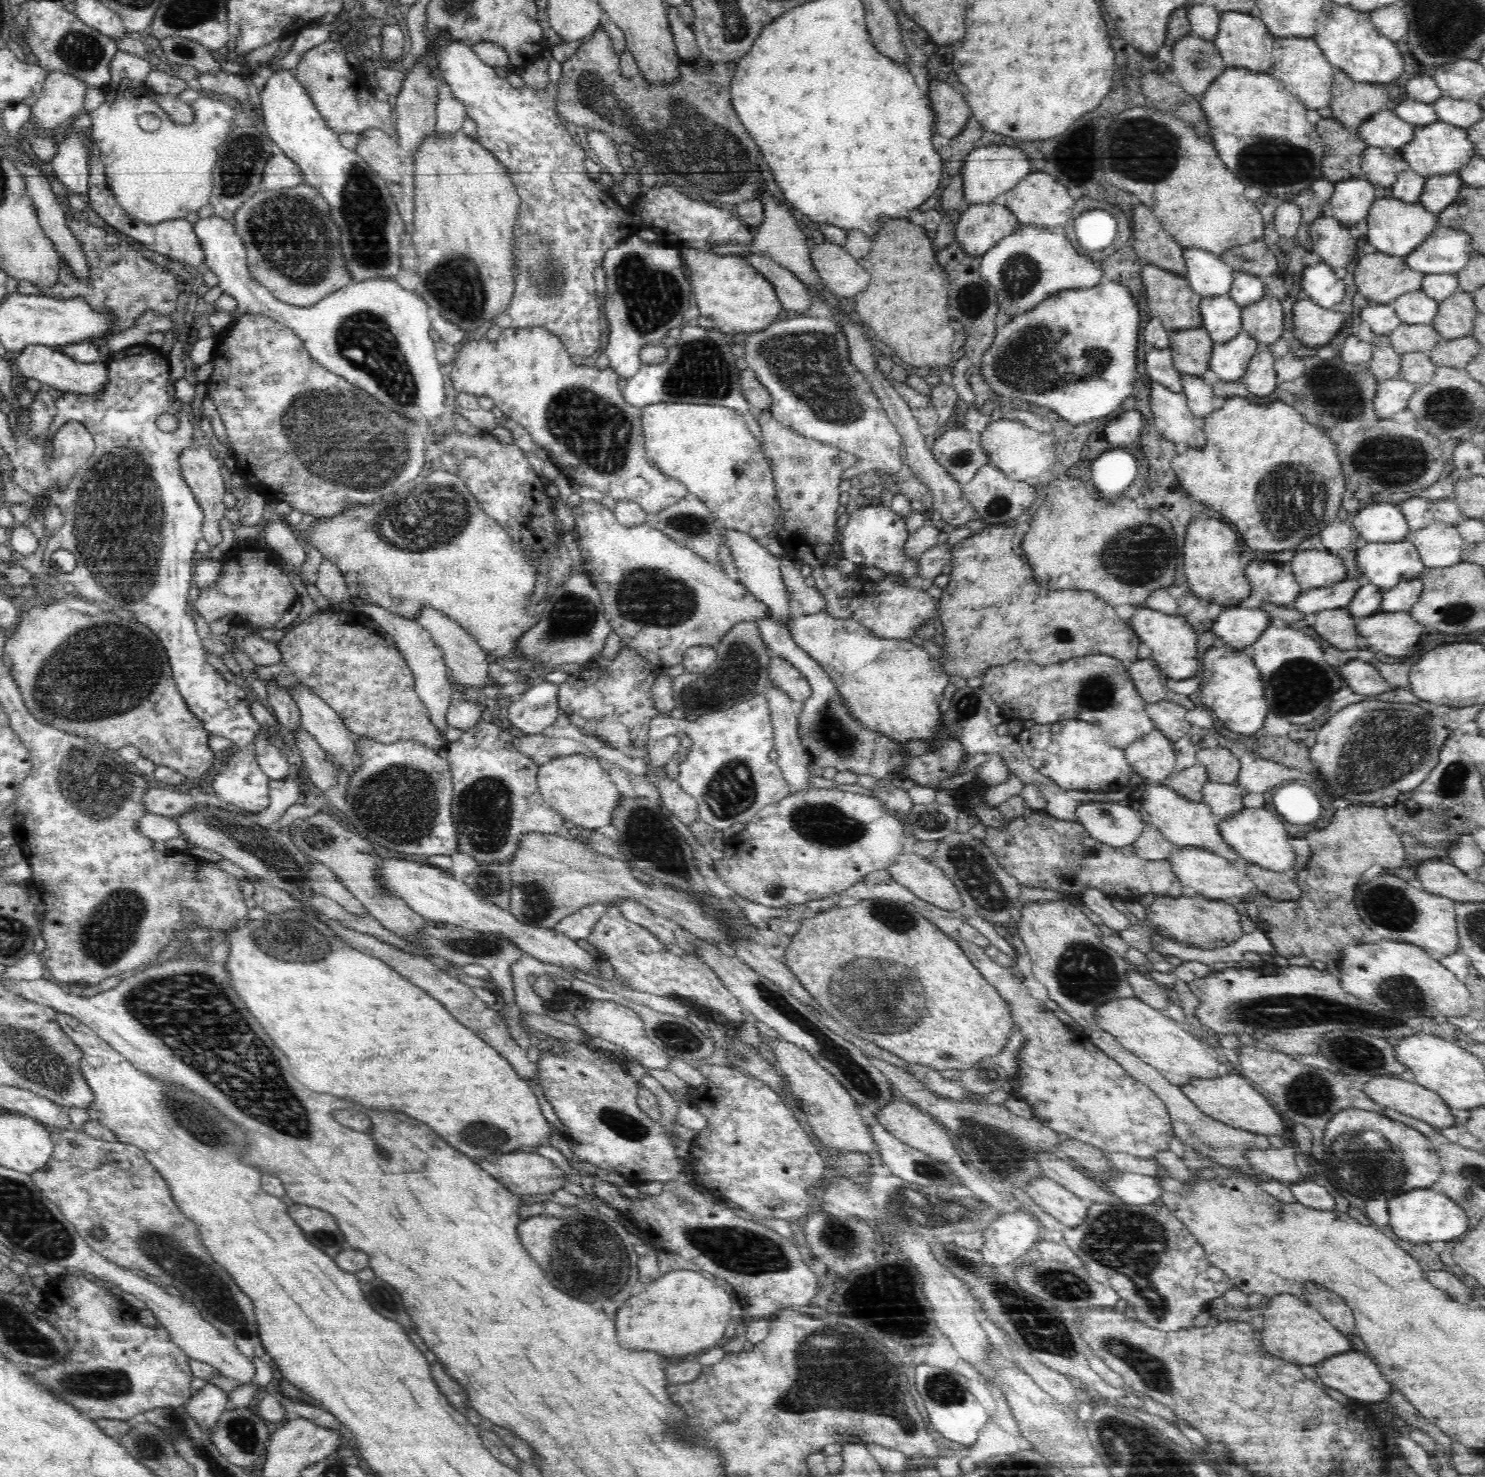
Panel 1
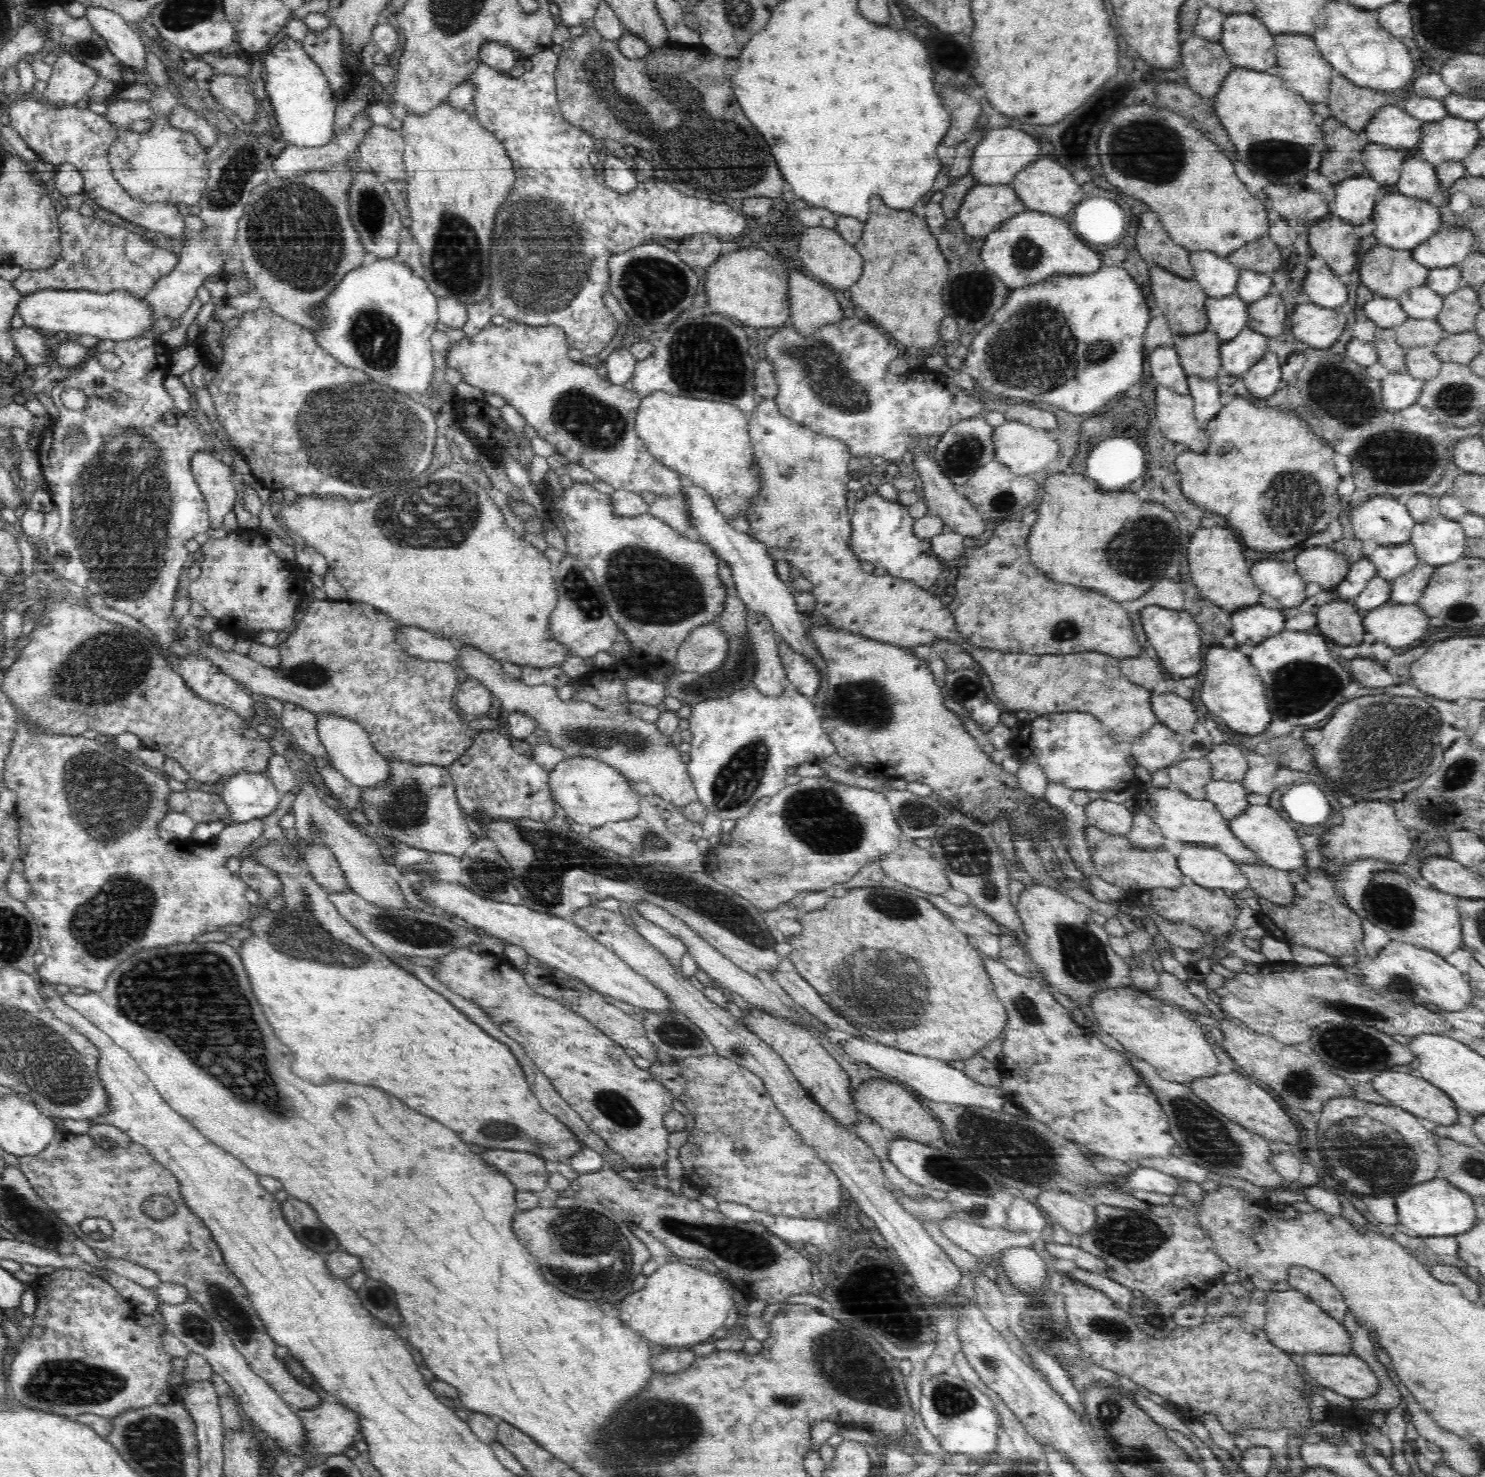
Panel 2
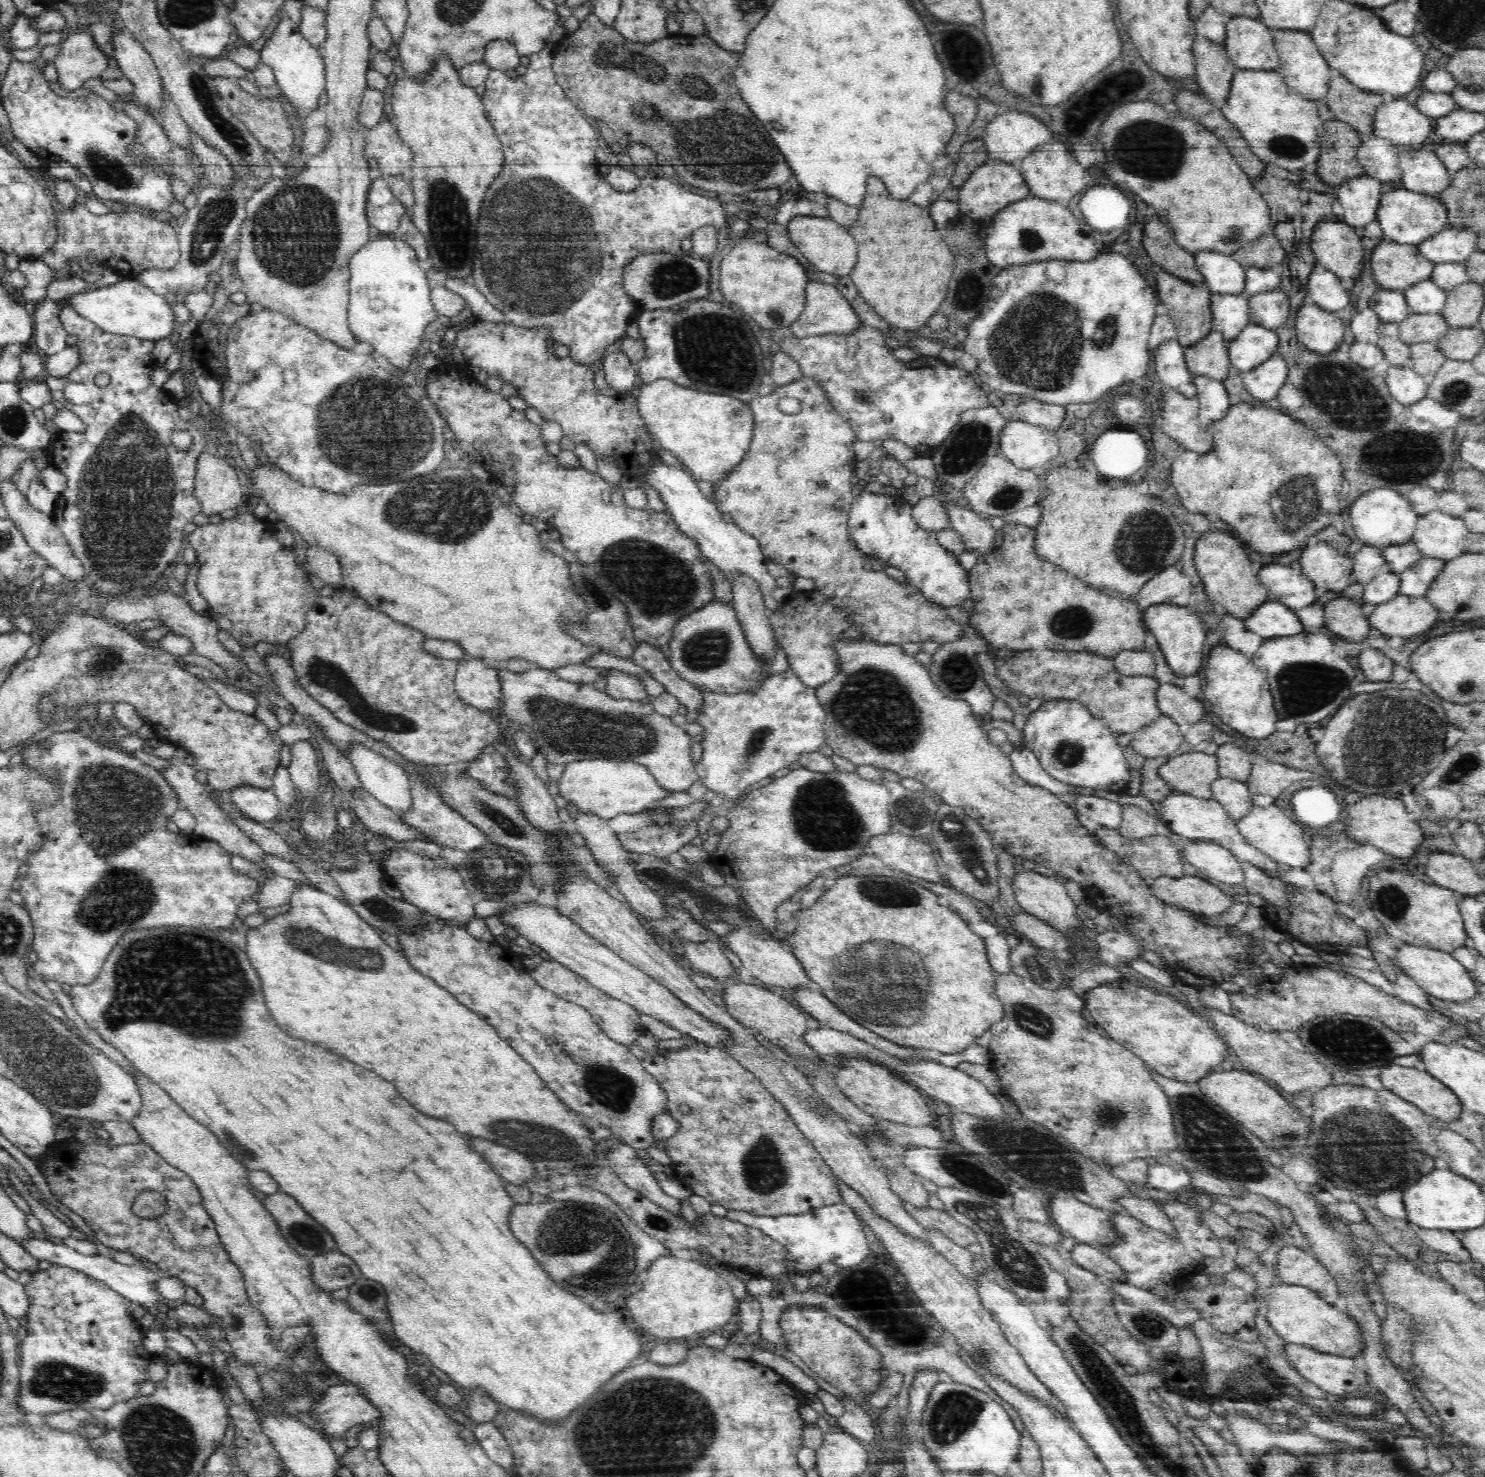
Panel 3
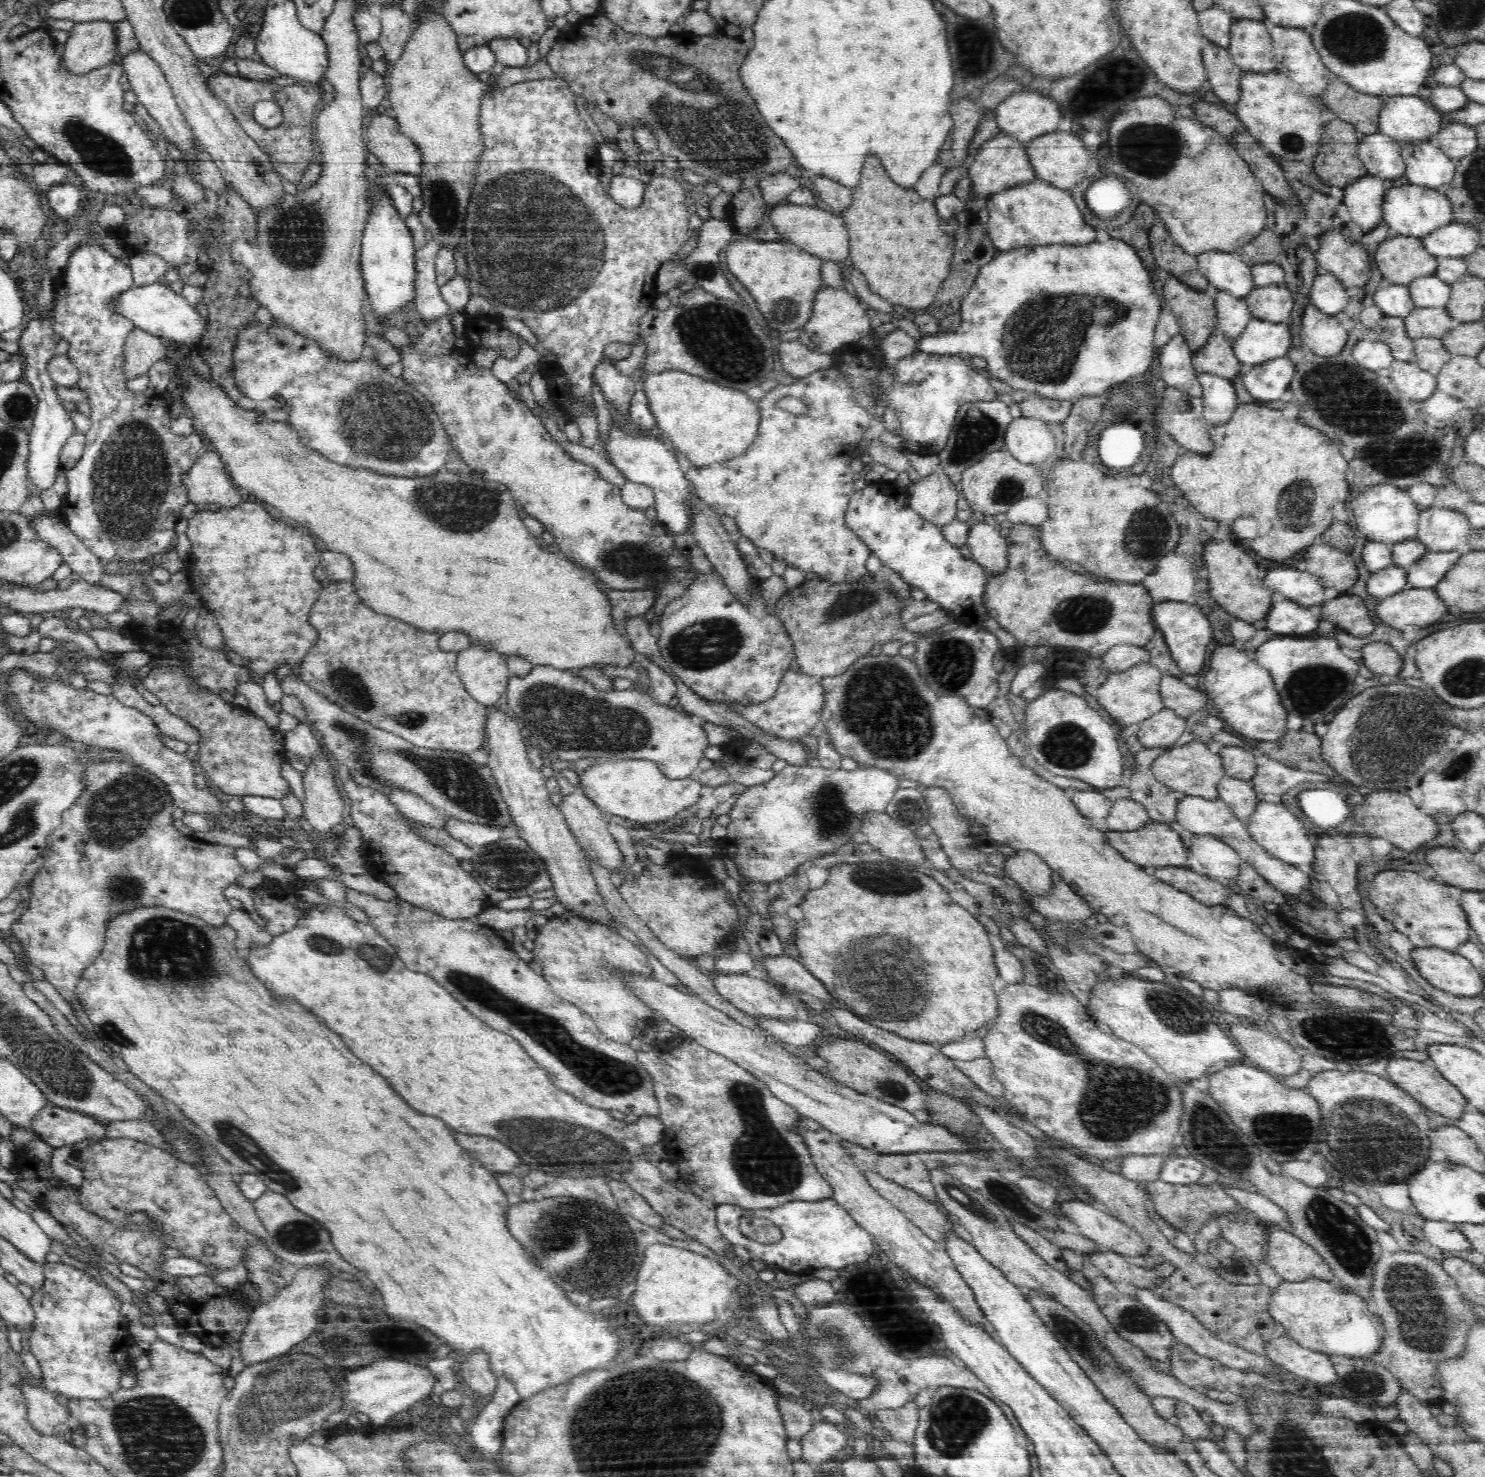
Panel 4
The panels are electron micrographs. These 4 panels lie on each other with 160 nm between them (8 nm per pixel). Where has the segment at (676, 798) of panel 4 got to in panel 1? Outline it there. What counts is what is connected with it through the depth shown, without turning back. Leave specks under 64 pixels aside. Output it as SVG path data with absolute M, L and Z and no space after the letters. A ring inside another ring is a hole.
M577 753L553 758L548 764L539 765L537 785L546 805L558 812L566 821L586 829L610 825L612 812L620 806L622 794L603 770L597 759Z

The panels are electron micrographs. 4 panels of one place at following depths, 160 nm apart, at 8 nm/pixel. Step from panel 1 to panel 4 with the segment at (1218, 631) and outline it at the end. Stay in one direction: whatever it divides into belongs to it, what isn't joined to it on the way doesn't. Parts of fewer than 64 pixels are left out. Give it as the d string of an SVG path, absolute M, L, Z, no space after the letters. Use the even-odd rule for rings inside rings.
M1285 599L1274 603L1265 619L1264 628L1272 630L1274 634L1300 636L1316 630L1320 615L1314 613L1309 607L1303 607Z

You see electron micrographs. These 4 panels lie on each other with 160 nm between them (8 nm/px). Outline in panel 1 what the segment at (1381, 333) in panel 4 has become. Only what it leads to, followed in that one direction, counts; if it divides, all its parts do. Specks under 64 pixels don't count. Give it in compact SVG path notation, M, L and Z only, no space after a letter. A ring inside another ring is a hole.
M1378 335L1373 341L1374 352L1366 363L1378 382L1400 377L1402 354L1392 349L1388 335Z

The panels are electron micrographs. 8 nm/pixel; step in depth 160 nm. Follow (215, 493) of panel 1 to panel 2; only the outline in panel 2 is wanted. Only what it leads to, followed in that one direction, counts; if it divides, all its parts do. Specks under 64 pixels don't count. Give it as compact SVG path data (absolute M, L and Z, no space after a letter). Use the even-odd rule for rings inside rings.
M210 450L196 452L190 463L195 481L207 504L209 528L218 530L218 528L222 528L224 516L233 510L234 502L236 502L237 483L233 480L232 470L222 461L216 460Z

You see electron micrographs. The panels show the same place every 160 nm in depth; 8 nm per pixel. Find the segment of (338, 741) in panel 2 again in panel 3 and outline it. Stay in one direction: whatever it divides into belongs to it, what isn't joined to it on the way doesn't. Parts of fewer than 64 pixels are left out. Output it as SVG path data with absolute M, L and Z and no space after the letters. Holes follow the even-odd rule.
M354 743L345 755L355 768L358 780L365 792L388 808L408 812L412 807L412 793L410 793L409 774L406 767L397 765L394 761L382 757L380 753L371 751L358 743Z

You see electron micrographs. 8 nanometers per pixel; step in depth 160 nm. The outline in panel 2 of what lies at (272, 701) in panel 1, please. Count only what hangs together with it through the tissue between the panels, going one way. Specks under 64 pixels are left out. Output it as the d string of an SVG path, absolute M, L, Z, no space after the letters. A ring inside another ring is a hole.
M284 703L281 726L284 728L285 735L294 736L294 740L298 742L298 746L306 753L307 758L321 756L326 758L331 766L331 760L329 760L326 749L322 746L317 735L316 713L294 703Z

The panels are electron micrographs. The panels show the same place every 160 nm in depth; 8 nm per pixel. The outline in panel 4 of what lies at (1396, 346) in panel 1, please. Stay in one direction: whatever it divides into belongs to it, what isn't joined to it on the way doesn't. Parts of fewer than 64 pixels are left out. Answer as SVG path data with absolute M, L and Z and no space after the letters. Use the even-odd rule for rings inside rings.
M1444 307L1415 308L1408 316L1404 317L1406 333L1410 339L1423 337L1441 337L1450 330L1461 326L1458 320L1450 317Z

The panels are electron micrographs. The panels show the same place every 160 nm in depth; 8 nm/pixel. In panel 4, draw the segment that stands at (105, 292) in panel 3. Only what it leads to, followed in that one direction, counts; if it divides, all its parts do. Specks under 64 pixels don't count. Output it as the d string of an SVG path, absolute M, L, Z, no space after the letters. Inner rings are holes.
M163 282L129 288L124 294L117 296L117 299L110 305L110 311L130 320L136 329L161 339L167 338L170 341L181 342L189 347L196 347L202 334L208 328L208 320L205 321L181 294L178 295Z

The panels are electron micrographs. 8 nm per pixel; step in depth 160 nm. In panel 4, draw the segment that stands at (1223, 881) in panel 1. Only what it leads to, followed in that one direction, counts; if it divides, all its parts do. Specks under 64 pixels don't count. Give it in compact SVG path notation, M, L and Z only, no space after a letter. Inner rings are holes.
M1196 835L1188 850L1204 867L1206 877L1234 880L1239 876L1239 869L1243 863L1240 856L1230 845L1218 838L1211 835Z

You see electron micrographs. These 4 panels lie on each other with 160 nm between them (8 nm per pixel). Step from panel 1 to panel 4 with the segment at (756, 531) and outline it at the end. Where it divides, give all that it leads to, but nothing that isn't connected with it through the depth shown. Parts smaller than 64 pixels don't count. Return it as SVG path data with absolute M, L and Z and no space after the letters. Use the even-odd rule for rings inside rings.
M668 370L650 374L644 380L644 393L646 393L645 396L658 430L672 442L680 454L688 457L693 466L700 467L733 460L736 456L746 452L756 438L761 417L758 401L752 401L746 393L740 392L740 390L722 388L714 382L706 382L706 380L692 376L688 372Z

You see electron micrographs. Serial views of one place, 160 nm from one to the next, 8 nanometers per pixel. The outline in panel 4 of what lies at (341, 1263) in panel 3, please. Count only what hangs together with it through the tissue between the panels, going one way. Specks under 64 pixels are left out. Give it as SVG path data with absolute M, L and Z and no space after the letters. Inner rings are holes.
M307 1267L294 1270L290 1284L267 1304L258 1305L249 1316L246 1328L241 1337L241 1356L246 1366L269 1361L276 1356L296 1350L316 1328L317 1312L325 1300L324 1288L329 1282L329 1272Z

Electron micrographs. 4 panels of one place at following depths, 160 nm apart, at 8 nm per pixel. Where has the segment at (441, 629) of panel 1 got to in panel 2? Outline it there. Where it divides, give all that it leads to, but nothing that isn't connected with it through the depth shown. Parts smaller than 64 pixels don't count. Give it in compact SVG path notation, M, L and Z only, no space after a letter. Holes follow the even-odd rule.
M458 644L463 650L456 658L458 666L469 678L475 678L500 698L503 708L528 715L538 723L538 728L552 734L550 742L562 749L566 758L593 757L618 769L632 781L650 784L654 793L682 810L697 800L697 793L687 771L686 763L680 759L680 752L672 746L670 736L662 734L657 723L646 722L630 712L606 712L585 700L562 701L554 686L542 684L528 686L519 678L510 678L502 670L499 661L476 647Z

